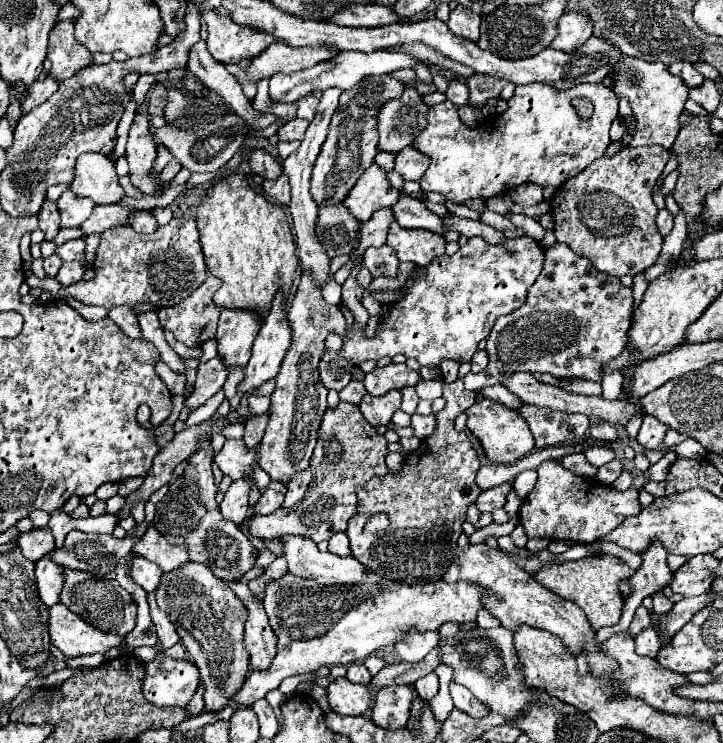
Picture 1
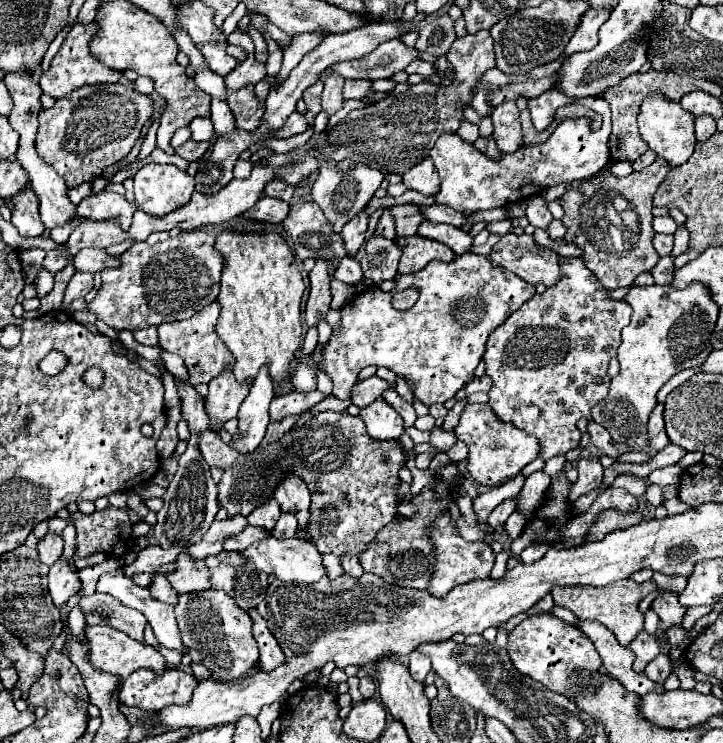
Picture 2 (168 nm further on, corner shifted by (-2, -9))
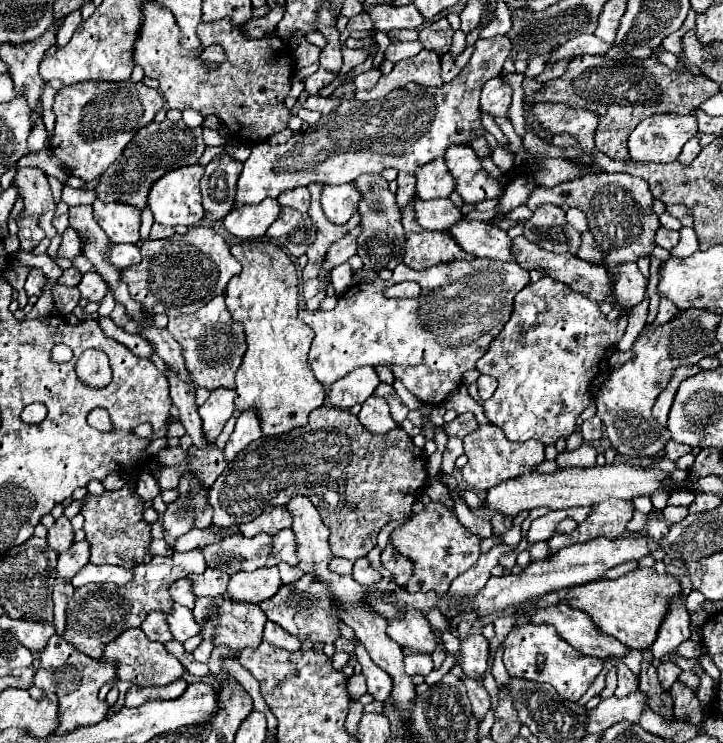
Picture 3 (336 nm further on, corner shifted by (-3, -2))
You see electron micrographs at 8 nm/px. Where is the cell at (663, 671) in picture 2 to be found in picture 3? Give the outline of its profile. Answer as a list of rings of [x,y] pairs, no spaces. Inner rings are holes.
[[[662,661],[662,663],[658,665],[658,679],[660,679],[660,685],[662,685],[664,691],[670,691],[670,687],[672,687],[672,683],[678,679],[680,671],[682,671],[682,669],[680,669],[674,661]]]

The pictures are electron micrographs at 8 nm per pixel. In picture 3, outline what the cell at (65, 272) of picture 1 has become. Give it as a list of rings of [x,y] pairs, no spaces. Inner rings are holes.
[[[88,271],[82,275],[78,289],[80,289],[82,297],[86,297],[88,301],[102,301],[102,297],[106,295],[106,283],[94,271]]]

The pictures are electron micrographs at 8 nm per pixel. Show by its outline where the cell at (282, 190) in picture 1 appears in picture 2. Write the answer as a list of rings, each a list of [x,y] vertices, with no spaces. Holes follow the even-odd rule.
[[[261,196],[259,202],[243,214],[243,220],[251,222],[269,222],[269,224],[281,224],[289,212],[289,204],[283,200],[275,200],[269,196]]]

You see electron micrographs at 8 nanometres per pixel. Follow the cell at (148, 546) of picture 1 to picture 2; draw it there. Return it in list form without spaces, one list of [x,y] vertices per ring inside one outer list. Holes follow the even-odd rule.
[[[181,554],[177,558],[177,570],[167,574],[167,580],[171,586],[183,594],[183,592],[201,592],[205,588],[211,588],[209,582],[209,570],[205,562],[195,562],[187,554]]]

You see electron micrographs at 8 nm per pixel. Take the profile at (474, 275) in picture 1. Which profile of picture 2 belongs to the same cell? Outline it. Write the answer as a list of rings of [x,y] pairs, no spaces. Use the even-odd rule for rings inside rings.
[[[467,252],[451,262],[433,260],[415,274],[397,274],[395,290],[383,292],[369,286],[341,308],[339,332],[323,344],[321,368],[333,382],[333,396],[347,400],[357,374],[367,366],[385,366],[413,382],[415,396],[425,404],[443,404],[453,398],[483,358],[487,336],[501,326],[511,312],[535,294],[535,286],[497,268],[487,258]],[[417,288],[419,300],[409,310],[395,310],[391,298],[399,290]]]

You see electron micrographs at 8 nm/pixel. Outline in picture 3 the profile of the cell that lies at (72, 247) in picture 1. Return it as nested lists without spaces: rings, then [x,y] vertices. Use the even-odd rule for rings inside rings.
[[[110,243],[106,251],[106,259],[112,267],[126,269],[128,265],[134,265],[140,261],[140,249],[132,243]]]

